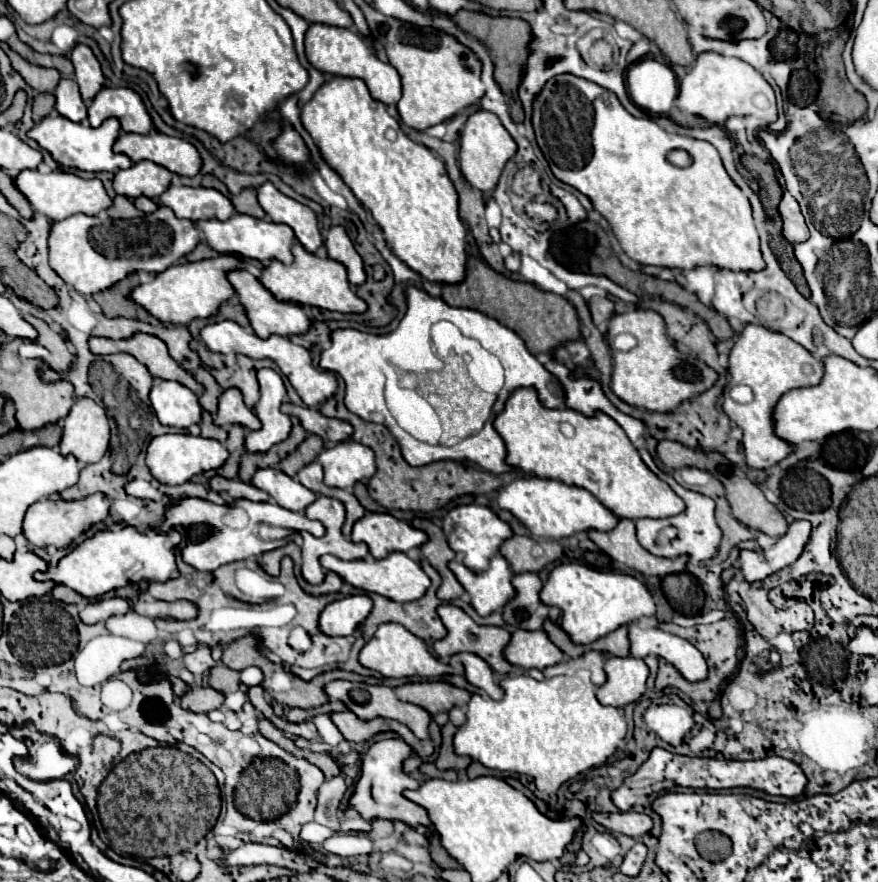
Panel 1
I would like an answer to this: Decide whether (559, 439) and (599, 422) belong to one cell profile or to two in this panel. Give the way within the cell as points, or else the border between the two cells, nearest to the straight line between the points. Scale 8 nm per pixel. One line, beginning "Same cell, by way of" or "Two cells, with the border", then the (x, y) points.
Same cell, by way of (569, 441)

